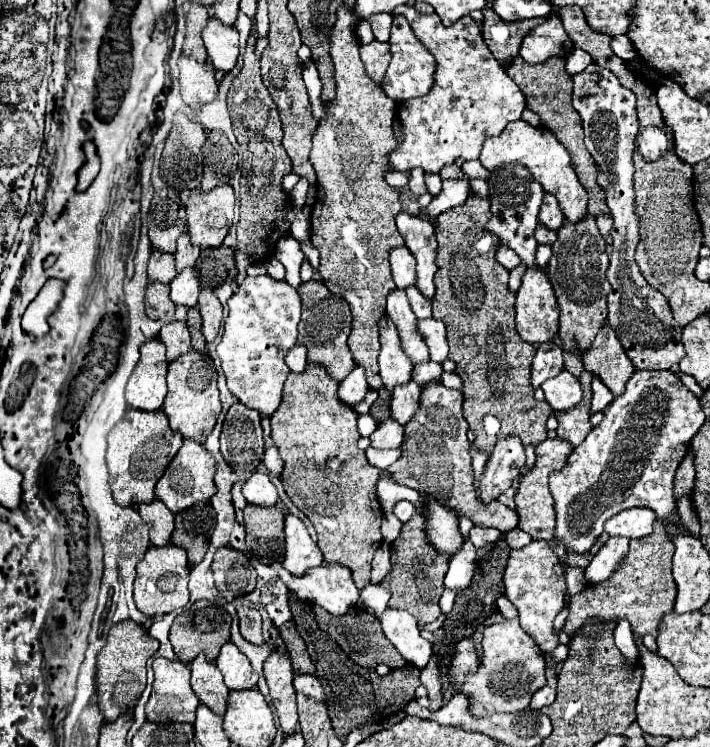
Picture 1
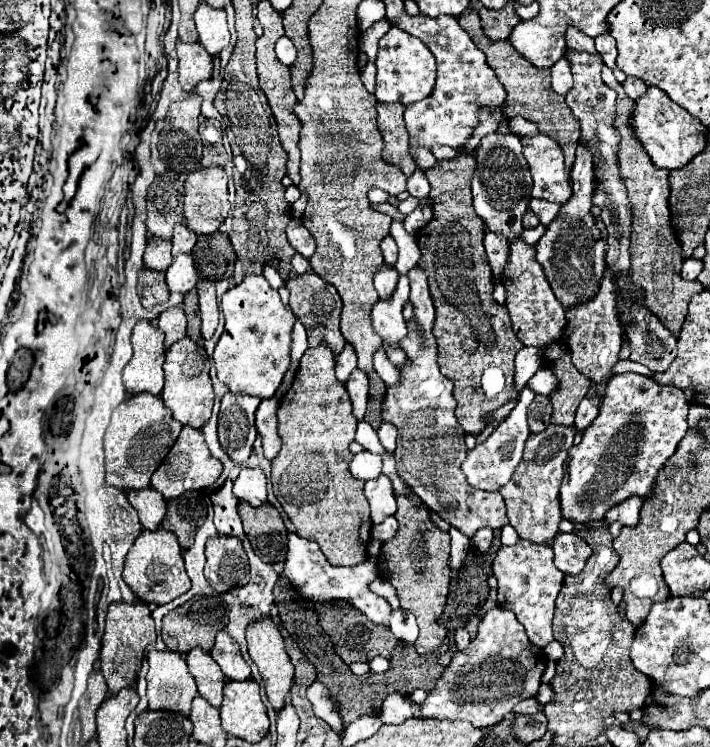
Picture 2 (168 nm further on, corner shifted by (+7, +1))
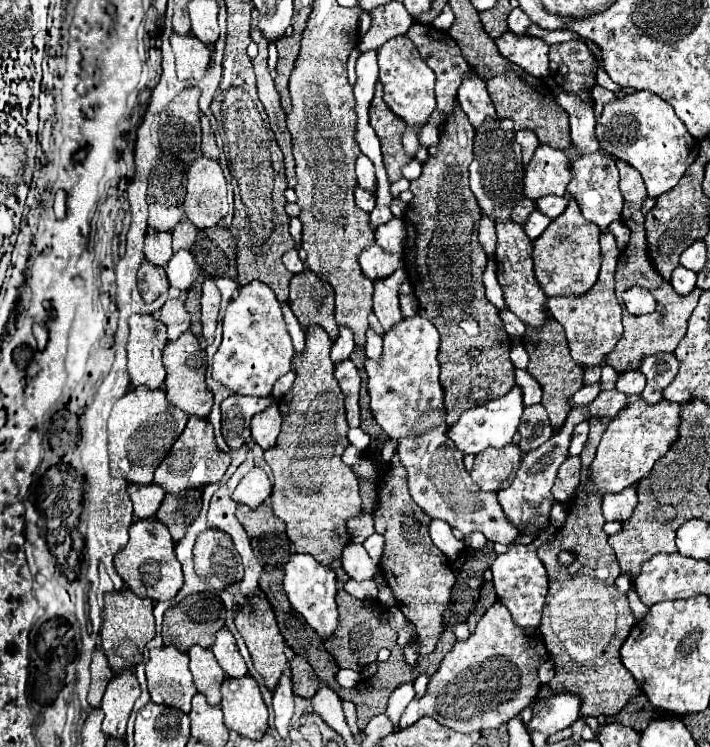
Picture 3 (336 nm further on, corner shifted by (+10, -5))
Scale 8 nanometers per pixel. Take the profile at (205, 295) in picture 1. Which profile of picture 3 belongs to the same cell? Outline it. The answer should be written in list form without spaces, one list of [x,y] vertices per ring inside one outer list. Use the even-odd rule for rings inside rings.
[[[206,279],[202,283],[202,301],[200,303],[202,303],[202,335],[208,343],[212,343],[216,319],[218,319],[218,307],[220,307],[220,291],[212,279]]]

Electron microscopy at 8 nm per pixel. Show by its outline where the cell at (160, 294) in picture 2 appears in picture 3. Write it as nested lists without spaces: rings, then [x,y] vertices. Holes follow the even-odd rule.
[[[144,261],[138,269],[138,291],[146,303],[156,301],[162,293],[168,291],[168,279],[162,267],[154,267]]]

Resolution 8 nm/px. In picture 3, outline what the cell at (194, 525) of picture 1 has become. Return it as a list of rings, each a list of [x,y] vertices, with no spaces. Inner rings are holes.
[[[190,489],[178,495],[166,495],[156,519],[170,529],[174,543],[178,543],[184,537],[186,527],[200,515],[200,509],[202,493],[198,489]]]

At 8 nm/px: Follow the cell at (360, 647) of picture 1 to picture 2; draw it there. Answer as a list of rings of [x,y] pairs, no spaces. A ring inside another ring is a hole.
[[[333,601],[333,603],[325,603],[325,605],[317,605],[317,613],[319,613],[319,623],[321,623],[323,631],[331,637],[337,655],[347,665],[355,663],[355,661],[369,663],[377,655],[389,659],[391,651],[399,643],[399,639],[389,631],[389,627],[375,625],[373,621],[369,621],[359,609],[355,609],[347,601]]]

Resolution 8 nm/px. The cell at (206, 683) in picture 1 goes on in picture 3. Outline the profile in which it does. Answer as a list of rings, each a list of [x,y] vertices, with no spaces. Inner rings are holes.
[[[194,645],[188,651],[190,657],[190,671],[194,675],[194,685],[198,693],[202,693],[210,705],[220,703],[220,685],[226,679],[222,667],[218,665],[216,657],[212,655],[210,649],[202,649]]]

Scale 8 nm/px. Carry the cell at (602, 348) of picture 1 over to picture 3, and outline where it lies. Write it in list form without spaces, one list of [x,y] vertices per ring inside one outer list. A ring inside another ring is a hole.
[[[604,229],[600,235],[600,249],[602,249],[600,275],[588,293],[584,293],[580,297],[552,297],[552,299],[548,299],[550,315],[566,331],[572,359],[584,369],[586,367],[600,367],[606,359],[606,353],[610,353],[614,349],[614,345],[618,343],[618,339],[622,335],[622,321],[620,321],[622,309],[620,309],[618,299],[614,295],[614,273],[616,273],[620,249],[618,249],[612,233],[608,233],[608,229]]]

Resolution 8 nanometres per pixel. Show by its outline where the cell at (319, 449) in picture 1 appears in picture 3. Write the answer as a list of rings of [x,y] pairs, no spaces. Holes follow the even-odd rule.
[[[310,327],[306,331],[306,347],[300,357],[294,359],[296,379],[292,389],[280,399],[282,411],[282,431],[276,445],[264,451],[264,459],[272,469],[274,487],[272,487],[272,509],[274,515],[286,523],[288,539],[294,543],[298,553],[310,553],[316,557],[318,563],[330,567],[332,561],[342,559],[342,551],[346,541],[342,535],[348,533],[348,519],[362,513],[362,501],[358,495],[358,479],[350,471],[348,465],[342,463],[342,453],[350,445],[348,441],[348,423],[344,411],[344,399],[338,381],[334,379],[334,365],[330,361],[330,347],[332,341],[322,327]]]

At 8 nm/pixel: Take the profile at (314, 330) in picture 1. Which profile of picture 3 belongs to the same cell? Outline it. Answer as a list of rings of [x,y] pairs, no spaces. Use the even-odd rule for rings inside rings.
[[[302,271],[292,277],[288,305],[298,317],[302,329],[318,325],[332,341],[338,337],[338,325],[334,321],[334,291],[330,283],[322,281],[312,271]]]

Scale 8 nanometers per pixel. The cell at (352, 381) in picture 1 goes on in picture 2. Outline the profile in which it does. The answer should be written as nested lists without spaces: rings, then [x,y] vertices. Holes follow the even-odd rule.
[[[345,345],[345,349],[335,357],[335,361],[337,361],[337,379],[341,381],[341,383],[345,383],[345,379],[349,377],[349,373],[357,367],[357,357],[355,357],[355,349],[353,349],[353,345]]]

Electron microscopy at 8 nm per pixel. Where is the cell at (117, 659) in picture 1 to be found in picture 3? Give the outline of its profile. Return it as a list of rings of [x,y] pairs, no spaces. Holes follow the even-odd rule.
[[[114,591],[114,593],[106,593],[104,595],[104,621],[102,621],[102,629],[100,629],[100,637],[102,637],[102,651],[108,657],[110,669],[114,671],[114,675],[120,675],[122,671],[134,669],[134,665],[142,663],[142,651],[144,645],[156,637],[154,631],[154,615],[152,615],[152,607],[154,601],[150,599],[142,599],[138,595],[134,595],[132,591]]]

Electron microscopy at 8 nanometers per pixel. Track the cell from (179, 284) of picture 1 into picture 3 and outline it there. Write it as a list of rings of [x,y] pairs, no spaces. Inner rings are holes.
[[[180,249],[168,261],[166,275],[168,275],[168,281],[170,281],[172,287],[176,287],[180,291],[186,291],[198,279],[200,271],[198,271],[198,265],[196,265],[194,257],[188,251]]]

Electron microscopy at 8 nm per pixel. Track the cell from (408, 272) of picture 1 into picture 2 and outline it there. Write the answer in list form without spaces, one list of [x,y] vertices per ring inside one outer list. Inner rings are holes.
[[[387,235],[387,237],[381,241],[381,251],[383,251],[385,263],[387,263],[387,265],[395,265],[395,261],[397,261],[397,245],[395,245],[395,239],[393,239],[391,235]]]

